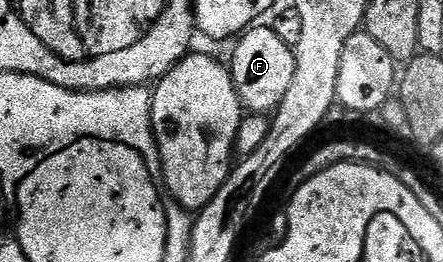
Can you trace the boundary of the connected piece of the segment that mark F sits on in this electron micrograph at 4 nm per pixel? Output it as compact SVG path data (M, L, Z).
M254 25L236 40L237 48L233 51L231 72L238 97L250 112L273 113L287 97L287 89L295 77L295 69L299 62L294 48L283 45L279 37L275 37L272 26Z

